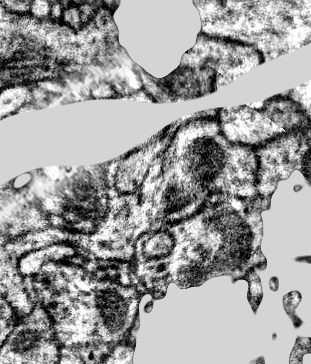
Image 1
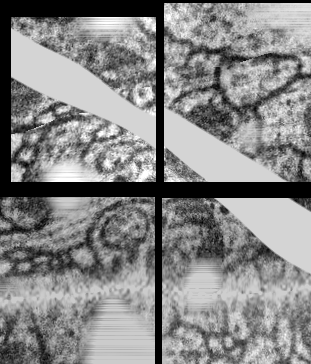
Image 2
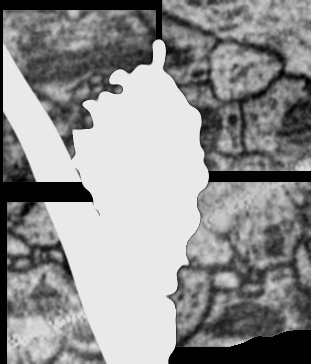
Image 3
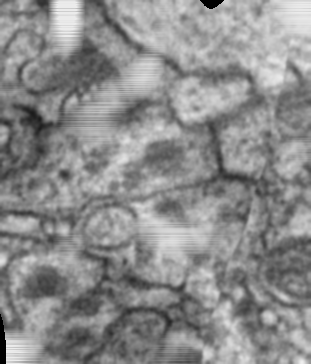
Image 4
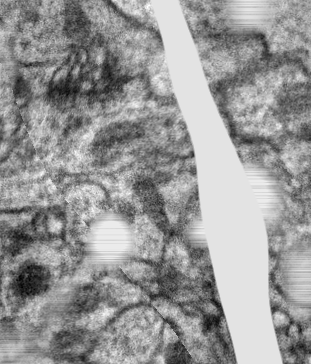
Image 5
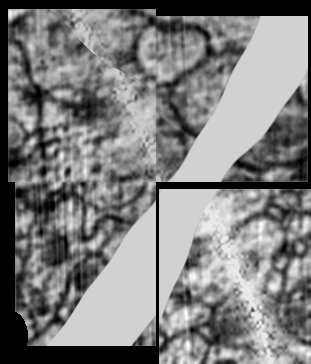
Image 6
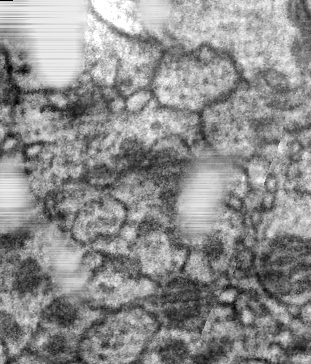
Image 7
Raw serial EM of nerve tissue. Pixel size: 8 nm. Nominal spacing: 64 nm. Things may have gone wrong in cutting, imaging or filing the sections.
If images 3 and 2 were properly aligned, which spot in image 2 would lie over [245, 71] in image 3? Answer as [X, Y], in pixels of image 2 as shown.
[254, 71]

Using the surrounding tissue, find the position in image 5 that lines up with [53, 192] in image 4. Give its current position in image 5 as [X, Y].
[43, 191]

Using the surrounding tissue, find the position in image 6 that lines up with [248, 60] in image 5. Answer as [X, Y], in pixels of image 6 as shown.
[197, 62]

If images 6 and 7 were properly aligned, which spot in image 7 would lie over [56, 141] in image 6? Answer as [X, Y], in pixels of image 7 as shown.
[39, 144]

